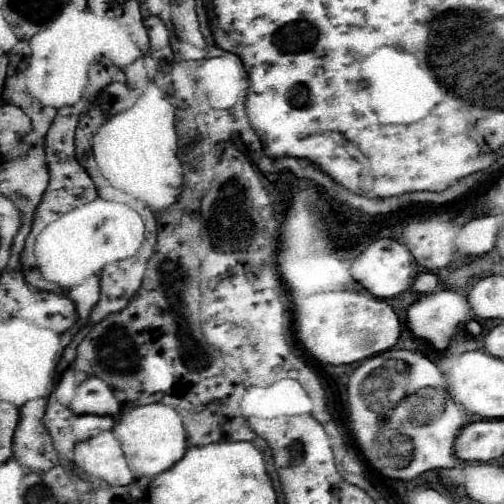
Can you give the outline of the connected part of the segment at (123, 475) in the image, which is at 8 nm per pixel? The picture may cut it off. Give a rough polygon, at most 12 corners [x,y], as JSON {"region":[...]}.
{"region":[[111,431],[77,443],[73,463],[109,485],[135,479]]}

